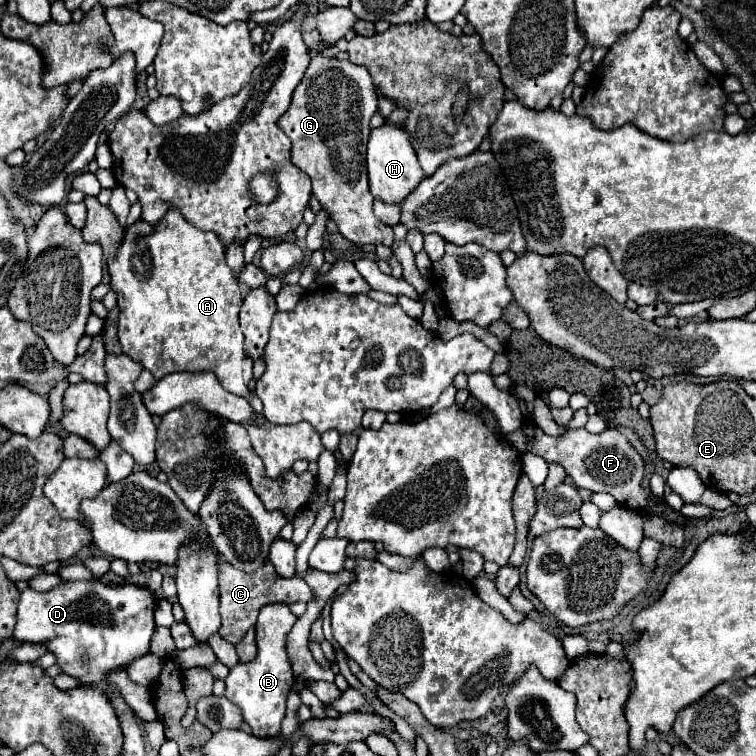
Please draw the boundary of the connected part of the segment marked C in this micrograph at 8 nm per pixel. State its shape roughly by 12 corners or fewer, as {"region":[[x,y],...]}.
{"region":[[266,562],[256,572],[220,566],[218,634],[238,644],[258,610],[308,602],[298,576],[280,578]]}

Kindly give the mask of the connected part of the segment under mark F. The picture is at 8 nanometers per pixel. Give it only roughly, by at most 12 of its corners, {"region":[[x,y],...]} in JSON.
{"region":[[618,430],[548,436],[530,450],[578,488],[642,510],[644,460]]}

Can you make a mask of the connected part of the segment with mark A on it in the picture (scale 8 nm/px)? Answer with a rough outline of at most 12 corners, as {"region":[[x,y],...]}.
{"region":[[176,210],[126,228],[122,352],[156,380],[242,380],[242,294],[220,238]]}

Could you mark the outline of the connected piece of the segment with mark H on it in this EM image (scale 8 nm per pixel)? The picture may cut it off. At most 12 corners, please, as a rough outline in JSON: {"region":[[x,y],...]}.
{"region":[[402,126],[368,140],[372,196],[400,204],[424,178]]}

